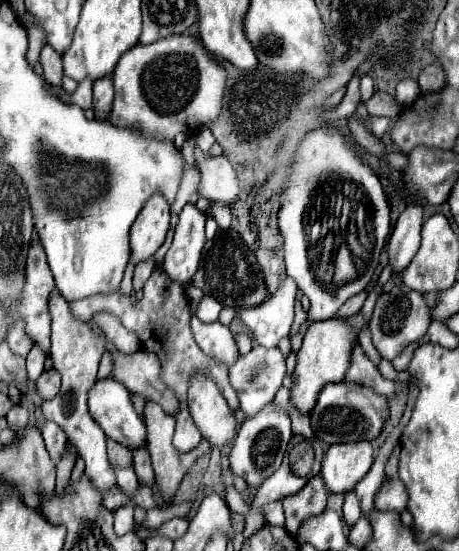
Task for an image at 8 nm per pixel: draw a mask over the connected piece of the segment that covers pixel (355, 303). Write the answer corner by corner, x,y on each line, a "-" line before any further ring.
363,290
363,292
359,292
355,298
349,298
343,306
341,306
341,310
339,310
339,318
347,318
347,316
353,316
353,314
357,314
359,312
359,308
363,306
363,302
365,302
365,296
367,296
367,290

